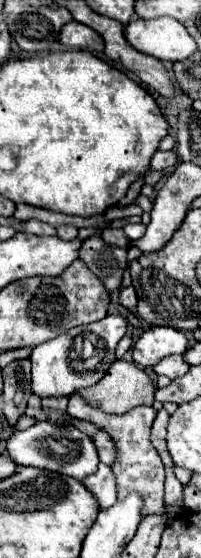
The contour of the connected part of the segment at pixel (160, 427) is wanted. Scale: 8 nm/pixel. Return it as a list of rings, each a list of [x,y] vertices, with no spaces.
[[[162,409],[158,413],[158,417],[156,417],[156,421],[154,421],[154,427],[152,427],[152,445],[156,447],[158,455],[162,457],[166,469],[168,467],[174,467],[174,461],[172,461],[168,449],[166,449],[166,425],[168,425],[168,417],[170,415],[166,413],[166,409]]]

